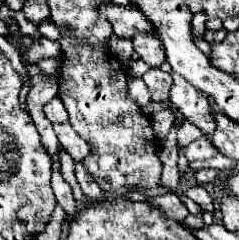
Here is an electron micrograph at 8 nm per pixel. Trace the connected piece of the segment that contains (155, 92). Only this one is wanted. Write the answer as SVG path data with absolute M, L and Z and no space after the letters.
M148 69L144 73L144 83L148 85L150 93L152 93L152 101L168 101L170 95L170 87L172 87L172 77L170 73L164 73L162 69Z

